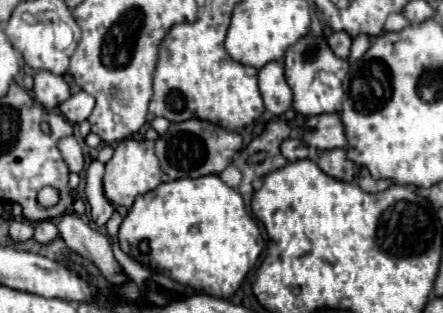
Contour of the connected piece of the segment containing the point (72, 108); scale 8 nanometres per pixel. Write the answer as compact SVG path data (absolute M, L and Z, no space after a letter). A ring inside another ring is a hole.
M86 91L74 93L68 101L60 105L60 113L72 123L82 123L84 119L88 119L92 109L94 109L94 97L88 95Z

